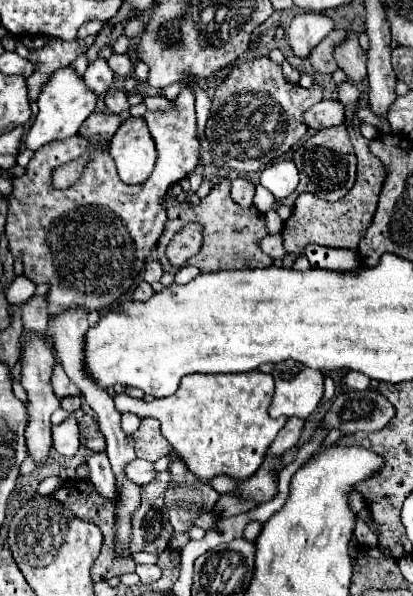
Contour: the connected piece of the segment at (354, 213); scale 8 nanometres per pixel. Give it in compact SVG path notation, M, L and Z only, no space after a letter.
M342 82L338 86L338 102L344 104L346 110L346 128L358 158L358 178L354 188L338 202L324 202L320 198L316 198L314 194L300 194L294 206L294 212L290 216L290 220L284 224L284 248L288 254L302 254L302 250L312 242L312 244L322 244L322 246L330 246L330 248L350 248L356 250L360 238L364 236L374 212L376 212L376 204L378 204L378 196L382 190L382 184L386 180L386 168L384 164L370 152L368 148L368 140L356 132L352 128L352 116L356 110L356 102L360 98L358 88L352 82Z

